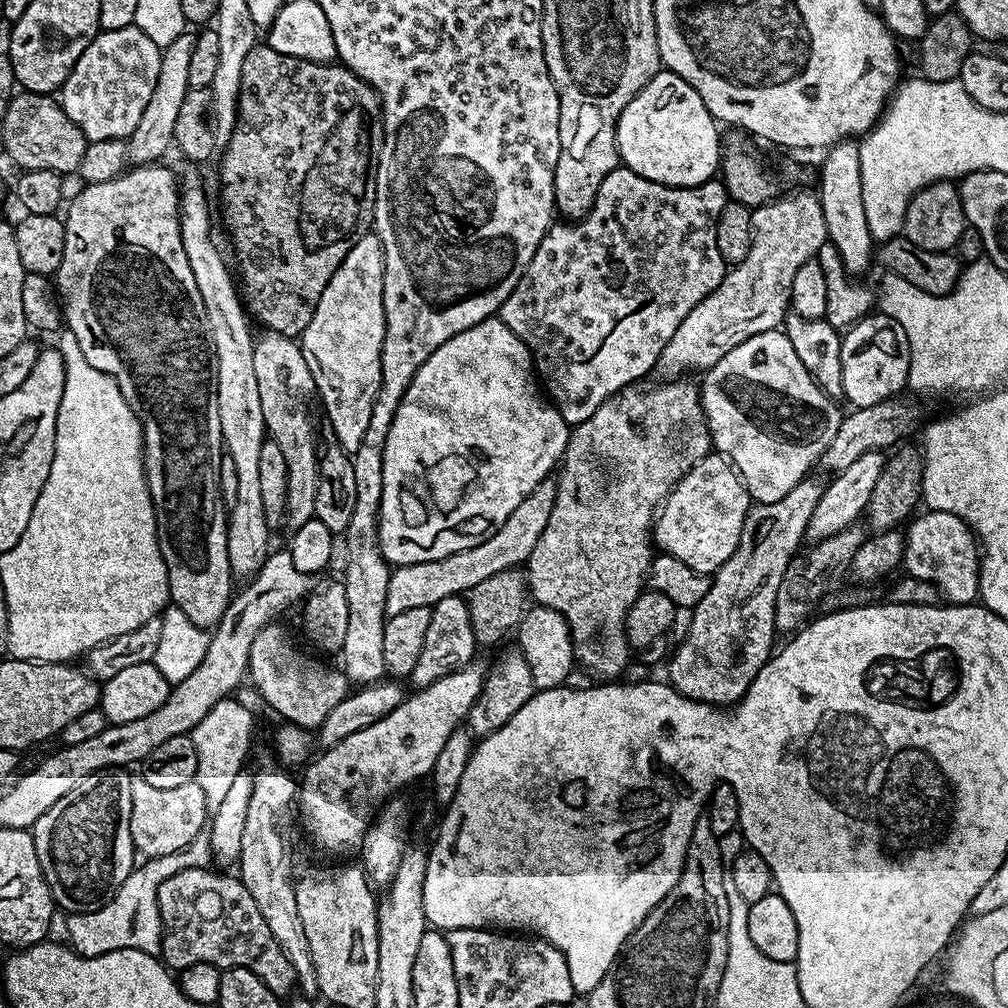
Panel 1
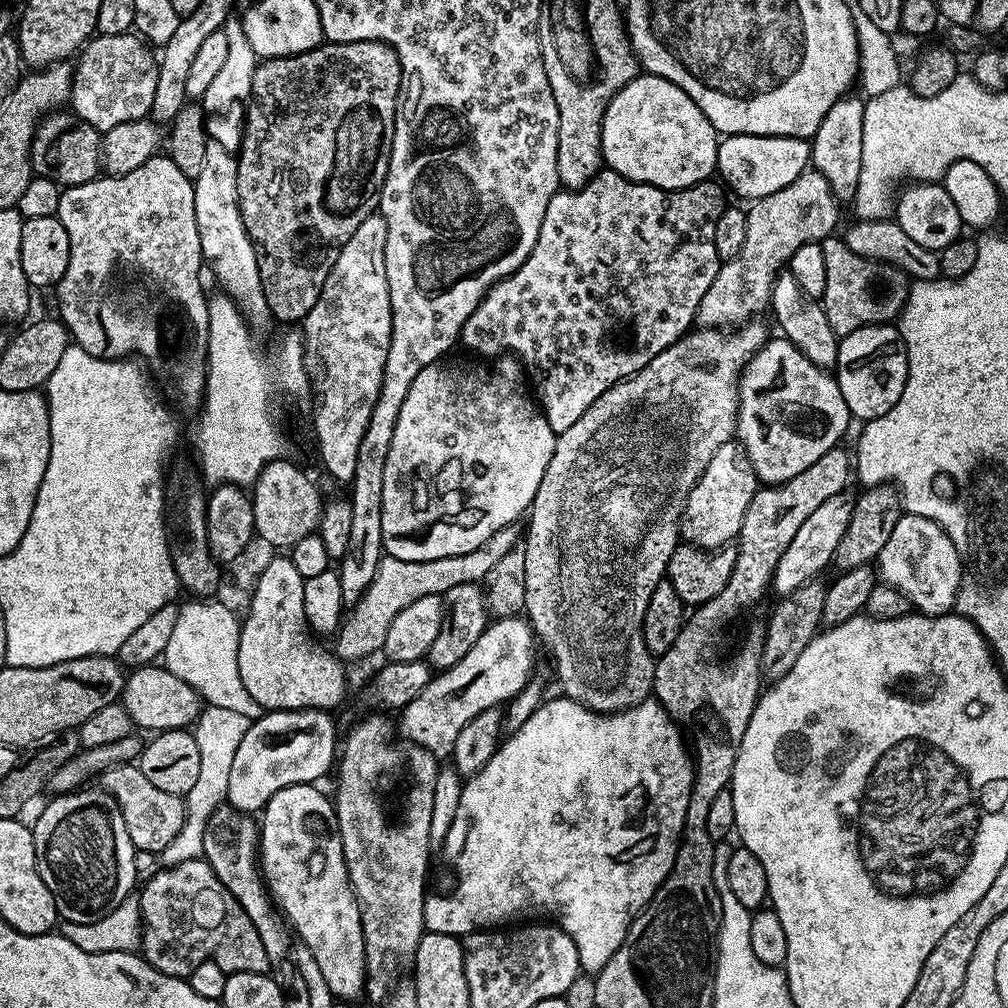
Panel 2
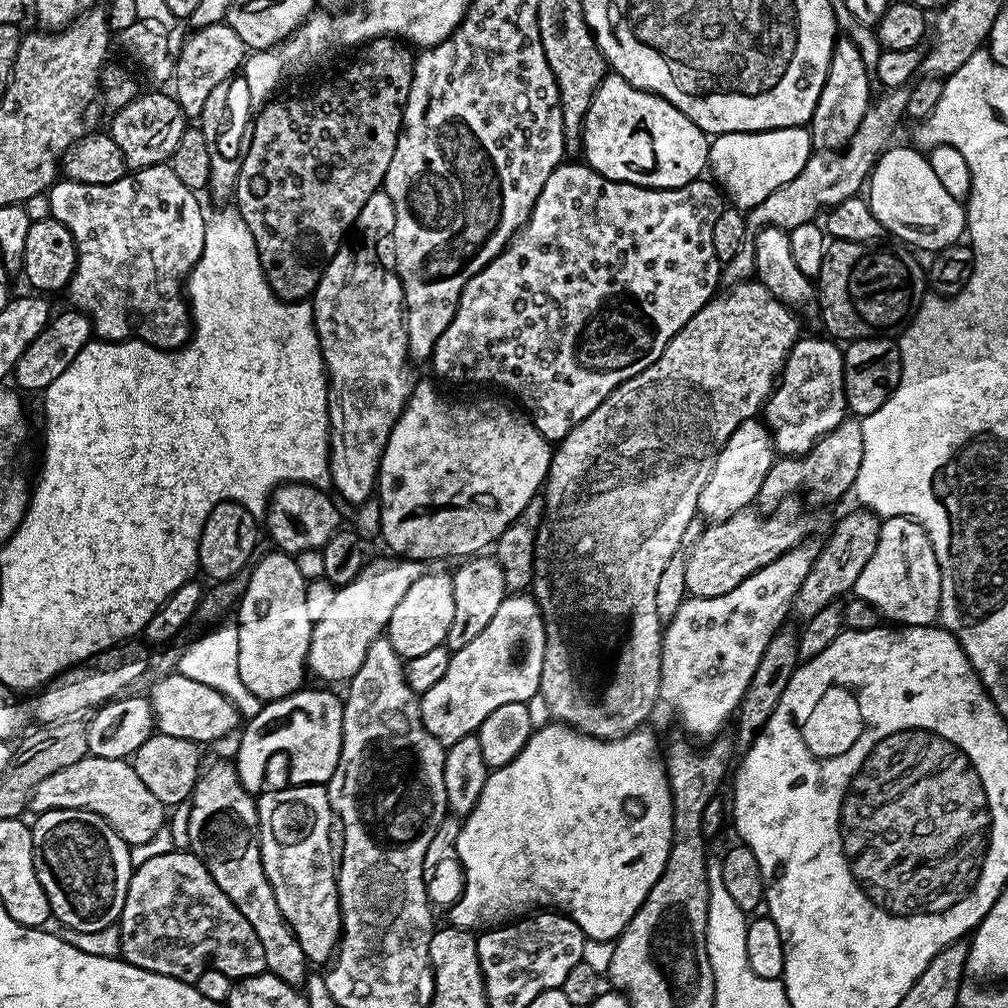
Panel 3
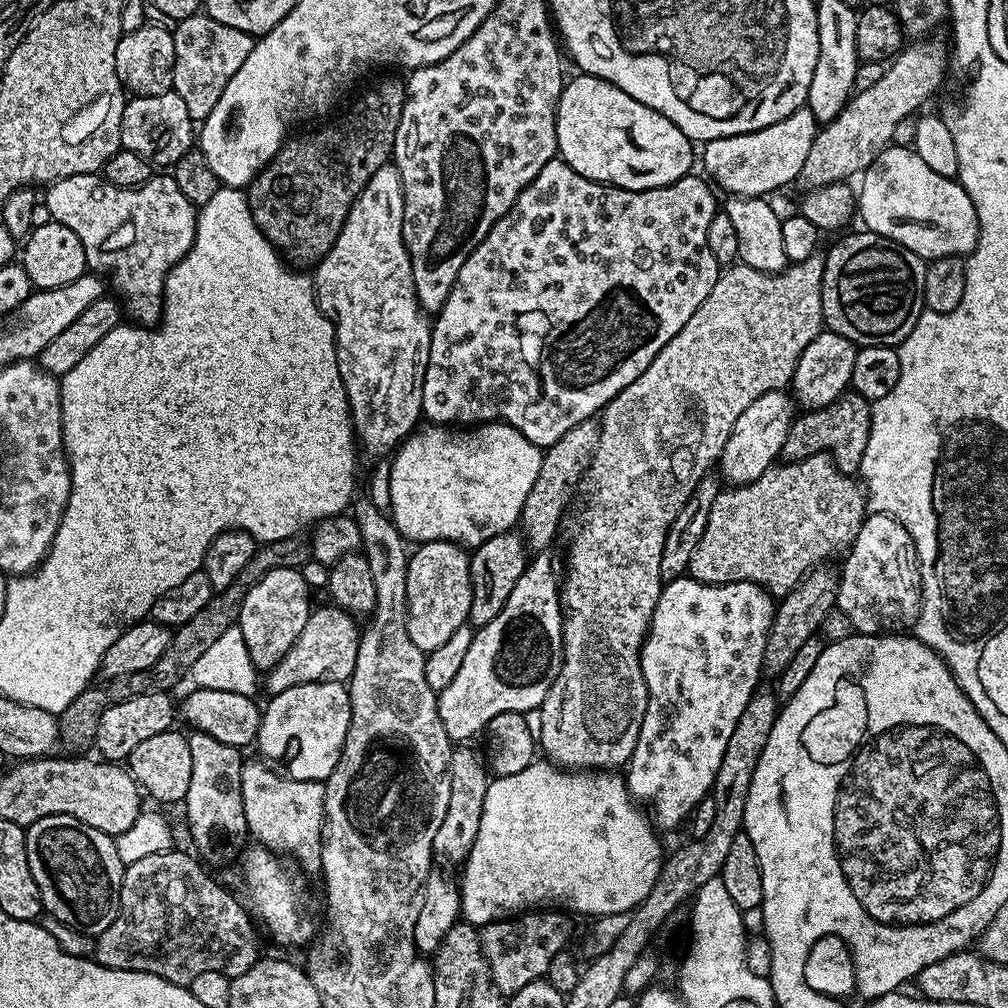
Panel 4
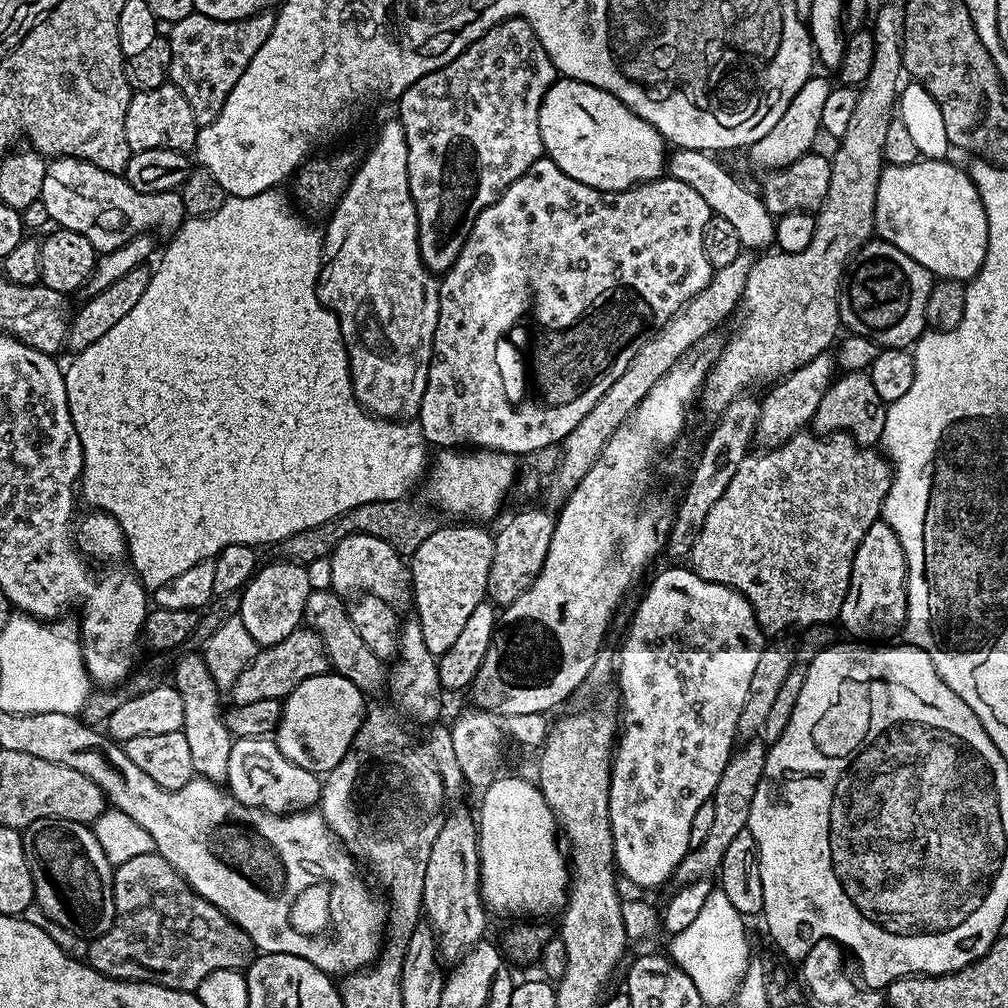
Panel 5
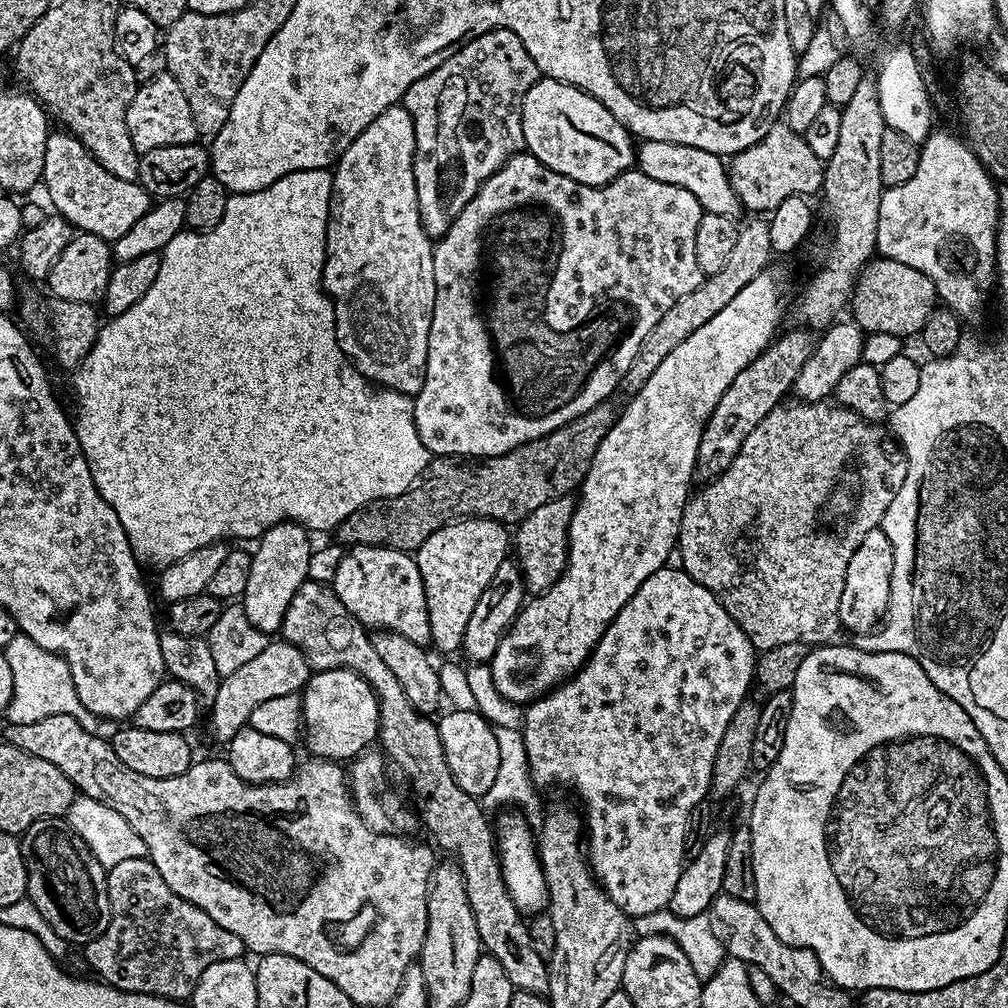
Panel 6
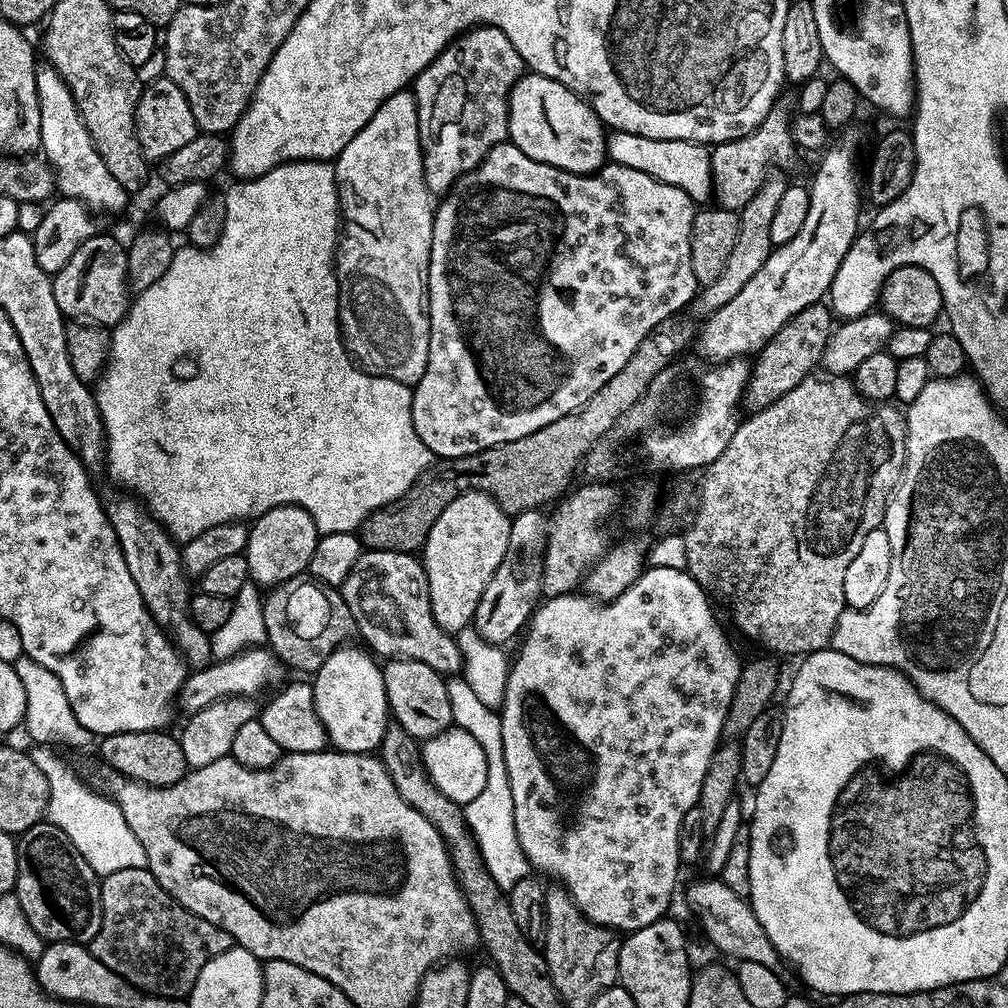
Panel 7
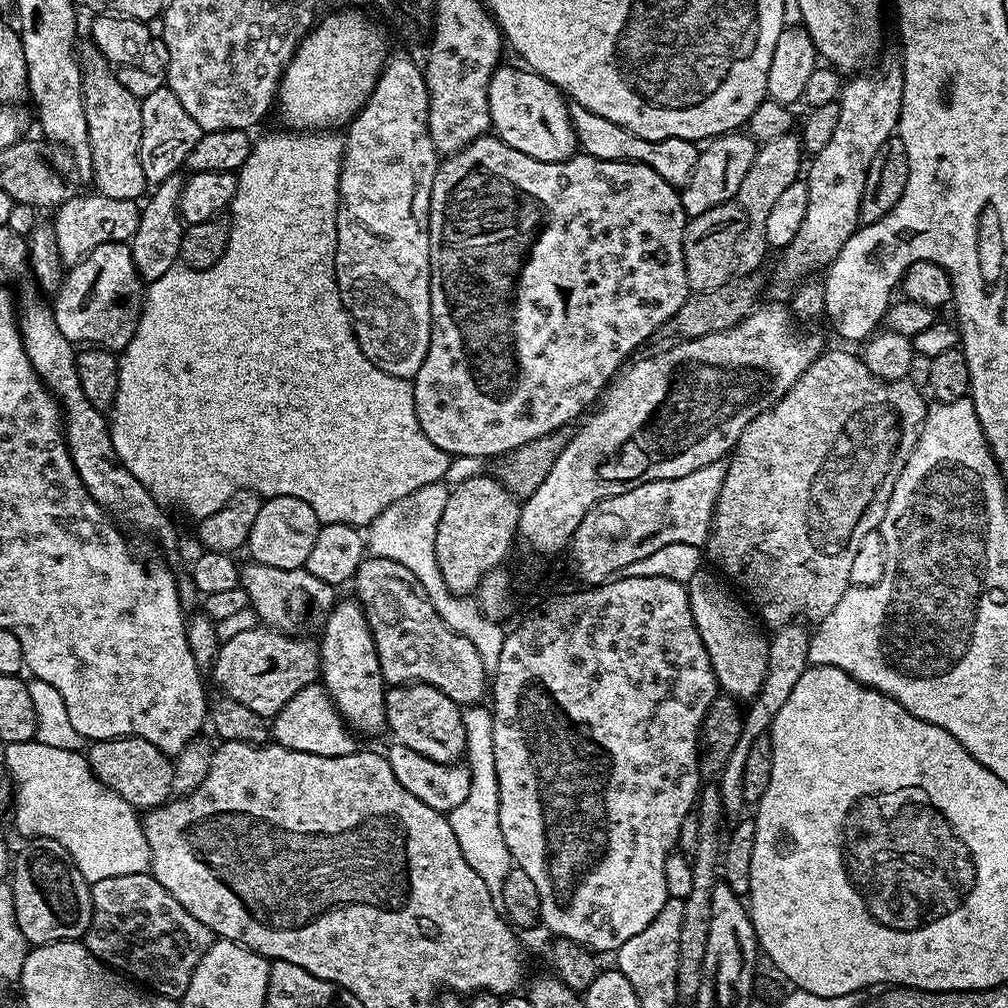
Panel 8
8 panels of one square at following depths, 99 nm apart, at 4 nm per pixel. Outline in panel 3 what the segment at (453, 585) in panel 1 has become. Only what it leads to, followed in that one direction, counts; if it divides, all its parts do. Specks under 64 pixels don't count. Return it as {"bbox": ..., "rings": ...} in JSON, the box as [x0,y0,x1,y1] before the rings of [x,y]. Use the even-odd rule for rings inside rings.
{"bbox":[308,558,426,685],"rings":[[[391,558],[392,560],[372,560],[369,559],[365,563],[364,568],[355,576],[348,584],[341,584],[337,587],[334,599],[322,618],[315,620],[312,626],[312,633],[310,634],[310,650],[308,651],[308,671],[314,677],[317,676],[317,681],[327,682],[329,685],[341,682],[347,682],[352,679],[354,674],[358,674],[358,666],[362,666],[362,662],[366,659],[366,650],[375,640],[381,639],[382,633],[387,629],[390,622],[390,614],[394,614],[394,606],[398,606],[398,602],[402,602],[402,597],[406,595],[406,590],[410,590],[410,586],[414,586],[414,582],[418,582],[418,578],[422,578],[426,571],[426,564],[423,560],[409,560],[407,558]]]}

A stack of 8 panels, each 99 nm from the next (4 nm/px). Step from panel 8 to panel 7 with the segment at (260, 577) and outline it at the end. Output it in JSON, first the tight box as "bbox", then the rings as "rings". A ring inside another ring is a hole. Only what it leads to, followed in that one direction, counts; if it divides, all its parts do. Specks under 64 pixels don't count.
{"bbox":[264,574,357,673],"rings":[[[301,574],[275,585],[269,592],[272,593],[264,596],[267,647],[280,659],[281,664],[289,669],[297,668],[300,671],[297,673],[317,672],[322,662],[330,658],[332,651],[347,645],[351,641],[348,639],[357,631],[356,619],[350,614],[339,587]]]}

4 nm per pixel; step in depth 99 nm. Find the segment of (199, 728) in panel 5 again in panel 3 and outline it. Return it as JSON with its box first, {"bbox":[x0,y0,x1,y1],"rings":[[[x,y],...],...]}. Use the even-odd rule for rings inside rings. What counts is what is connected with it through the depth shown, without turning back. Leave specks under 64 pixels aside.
{"bbox":[188,758,310,989],"rings":[[[228,758],[213,759],[213,764],[203,769],[190,797],[188,808],[188,848],[210,870],[210,878],[222,886],[222,894],[242,910],[242,918],[254,926],[254,934],[258,934],[258,942],[262,942],[262,950],[266,954],[266,969],[273,972],[282,982],[299,989],[310,975],[310,965],[306,954],[302,954],[302,946],[298,946],[298,938],[292,933],[292,927],[282,918],[282,910],[278,910],[278,898],[274,898],[274,890],[266,878],[266,870],[260,857],[260,827],[258,826],[257,797],[247,792],[238,778],[235,763]]]}

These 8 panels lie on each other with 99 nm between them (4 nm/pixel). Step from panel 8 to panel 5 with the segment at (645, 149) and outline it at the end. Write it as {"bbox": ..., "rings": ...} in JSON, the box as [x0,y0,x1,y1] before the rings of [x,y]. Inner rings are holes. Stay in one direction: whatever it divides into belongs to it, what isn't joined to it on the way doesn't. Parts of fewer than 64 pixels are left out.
{"bbox":[666,148,776,250],"rings":[[[676,148],[667,157],[666,172],[671,179],[678,182],[686,182],[686,186],[694,186],[698,194],[702,194],[706,206],[710,206],[712,215],[721,216],[734,225],[738,233],[738,242],[742,242],[745,250],[768,250],[773,247],[776,238],[776,220],[766,210],[763,199],[756,196],[744,184],[739,184],[722,165],[715,155],[707,152],[699,152],[693,148]],[[769,247],[769,248],[768,248]]]}

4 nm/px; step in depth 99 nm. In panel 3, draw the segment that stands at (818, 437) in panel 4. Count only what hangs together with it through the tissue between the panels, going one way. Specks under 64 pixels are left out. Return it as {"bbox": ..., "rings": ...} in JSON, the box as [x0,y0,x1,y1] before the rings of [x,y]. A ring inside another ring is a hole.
{"bbox":[756,418,862,510],"rings":[[[845,418],[830,434],[826,434],[814,447],[803,452],[801,456],[780,456],[773,459],[770,470],[766,474],[766,482],[762,482],[762,490],[756,496],[756,504],[761,509],[771,510],[778,507],[783,500],[789,499],[790,494],[805,492],[816,504],[826,504],[853,491],[856,487],[858,470],[862,466],[862,426],[856,418]]]}

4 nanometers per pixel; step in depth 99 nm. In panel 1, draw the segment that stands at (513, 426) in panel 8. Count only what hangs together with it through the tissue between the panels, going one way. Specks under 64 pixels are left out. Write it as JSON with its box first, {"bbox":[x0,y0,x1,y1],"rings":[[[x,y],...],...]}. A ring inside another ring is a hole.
{"bbox":[498,166,729,426],"rings":[[[621,166],[610,174],[606,174],[606,178],[602,178],[602,186],[598,186],[594,206],[586,215],[575,222],[553,223],[549,228],[547,234],[542,238],[538,250],[534,250],[534,258],[530,262],[530,266],[526,266],[518,286],[514,286],[510,298],[506,298],[506,302],[500,308],[498,318],[502,322],[506,322],[506,326],[510,326],[510,330],[514,330],[514,334],[518,334],[518,338],[522,338],[522,342],[532,352],[534,367],[539,379],[552,403],[555,404],[569,426],[586,422],[586,418],[590,418],[590,414],[594,414],[594,410],[598,410],[598,406],[602,406],[602,402],[606,402],[609,396],[614,396],[623,388],[643,381],[640,379],[647,372],[651,373],[655,369],[656,360],[662,354],[666,342],[670,342],[670,338],[674,338],[674,330],[678,330],[682,318],[686,318],[686,314],[690,314],[690,310],[694,310],[694,306],[698,306],[698,302],[702,302],[702,298],[706,298],[720,285],[726,265],[722,254],[718,254],[716,227],[722,210],[729,202],[728,190],[719,179],[710,179],[693,188],[671,188],[668,184],[659,184],[653,180],[642,178],[638,174],[634,174],[634,170]]]}

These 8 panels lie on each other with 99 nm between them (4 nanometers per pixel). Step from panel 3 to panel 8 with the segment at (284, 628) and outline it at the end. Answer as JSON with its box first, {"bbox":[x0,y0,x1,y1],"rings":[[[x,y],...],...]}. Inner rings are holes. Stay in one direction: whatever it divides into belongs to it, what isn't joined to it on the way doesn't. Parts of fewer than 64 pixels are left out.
{"bbox":[246,496,320,568],"rings":[[[270,496],[261,503],[258,519],[250,529],[250,538],[246,545],[251,559],[258,564],[278,566],[279,568],[303,568],[310,558],[314,540],[318,538],[320,519],[312,507],[298,498],[289,496]]]}

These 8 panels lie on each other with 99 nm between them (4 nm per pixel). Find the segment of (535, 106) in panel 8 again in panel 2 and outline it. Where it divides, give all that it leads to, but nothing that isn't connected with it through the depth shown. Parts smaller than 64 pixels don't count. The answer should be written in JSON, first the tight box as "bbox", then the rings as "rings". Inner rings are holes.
{"bbox":[602,74,718,188],"rings":[[[637,74],[629,84],[622,86],[622,90],[618,90],[618,94],[614,94],[614,98],[606,106],[606,114],[602,118],[602,154],[604,155],[603,163],[607,165],[611,171],[622,174],[626,179],[634,181],[635,184],[652,184],[656,188],[689,188],[695,184],[700,184],[703,180],[709,179],[716,172],[716,145],[718,143],[718,133],[716,127],[706,118],[706,114],[702,114],[702,110],[698,110],[698,106],[694,102],[694,98],[690,94],[686,94],[684,88],[674,86],[674,82],[670,82],[661,76],[651,74]]]}

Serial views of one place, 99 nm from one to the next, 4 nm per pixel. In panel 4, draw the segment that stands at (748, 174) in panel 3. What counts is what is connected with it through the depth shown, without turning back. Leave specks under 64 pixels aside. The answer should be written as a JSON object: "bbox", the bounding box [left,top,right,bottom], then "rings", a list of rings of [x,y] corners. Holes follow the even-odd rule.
{"bbox":[703,106,817,197],"rings":[[[805,106],[762,130],[709,140],[703,145],[707,179],[732,196],[767,197],[767,192],[776,192],[799,177],[817,131],[814,114]]]}

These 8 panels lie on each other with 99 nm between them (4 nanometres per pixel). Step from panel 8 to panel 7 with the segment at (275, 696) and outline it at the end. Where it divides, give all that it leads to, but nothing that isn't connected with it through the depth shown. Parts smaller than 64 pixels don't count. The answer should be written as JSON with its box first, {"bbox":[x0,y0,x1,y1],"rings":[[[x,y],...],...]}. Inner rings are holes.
{"bbox":[179,647,286,714],"rings":[[[267,647],[247,648],[245,652],[231,656],[228,660],[216,660],[206,668],[189,671],[180,687],[179,711],[181,708],[184,714],[191,714],[210,706],[210,702],[218,702],[227,696],[259,697],[259,692],[266,691],[276,683],[279,685],[285,679],[284,672],[286,673],[285,665]]]}

